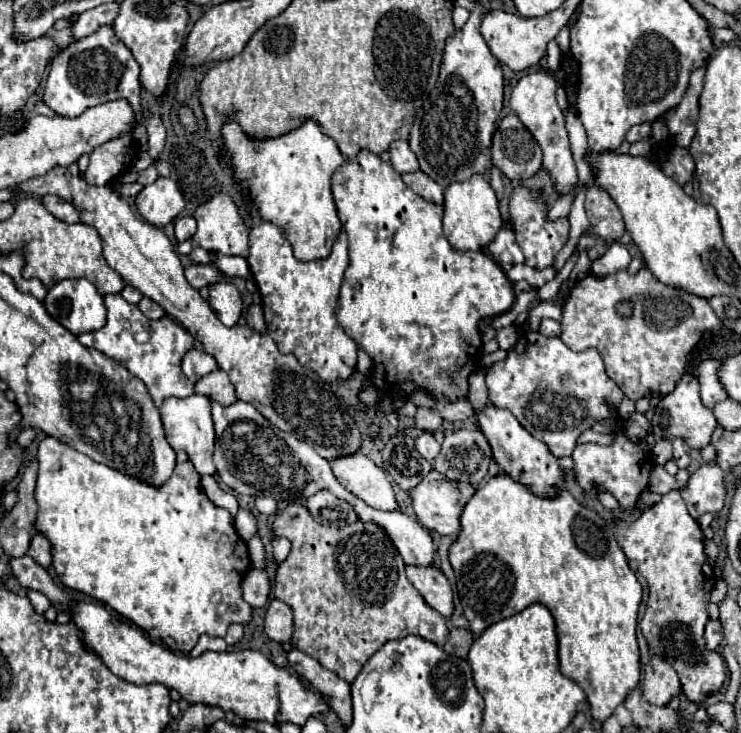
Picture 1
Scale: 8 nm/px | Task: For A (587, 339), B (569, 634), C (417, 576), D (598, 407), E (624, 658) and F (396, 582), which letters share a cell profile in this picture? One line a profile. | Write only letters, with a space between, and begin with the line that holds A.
A
B E
C
D
F

